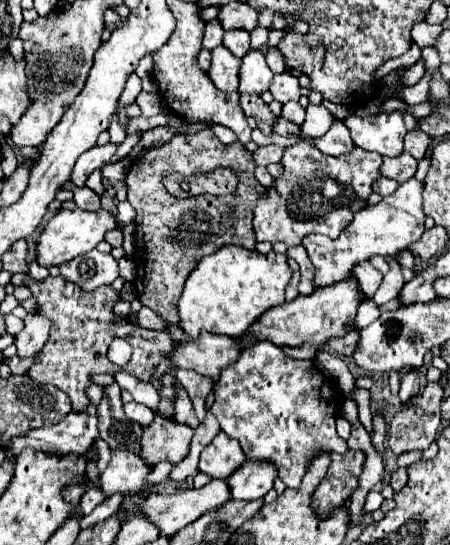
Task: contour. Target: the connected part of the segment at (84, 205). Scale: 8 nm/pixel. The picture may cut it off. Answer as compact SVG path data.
M72 182L64 185L63 189L70 190L74 194L74 203L84 211L98 211L100 209L100 197L88 189L88 187L76 187Z

